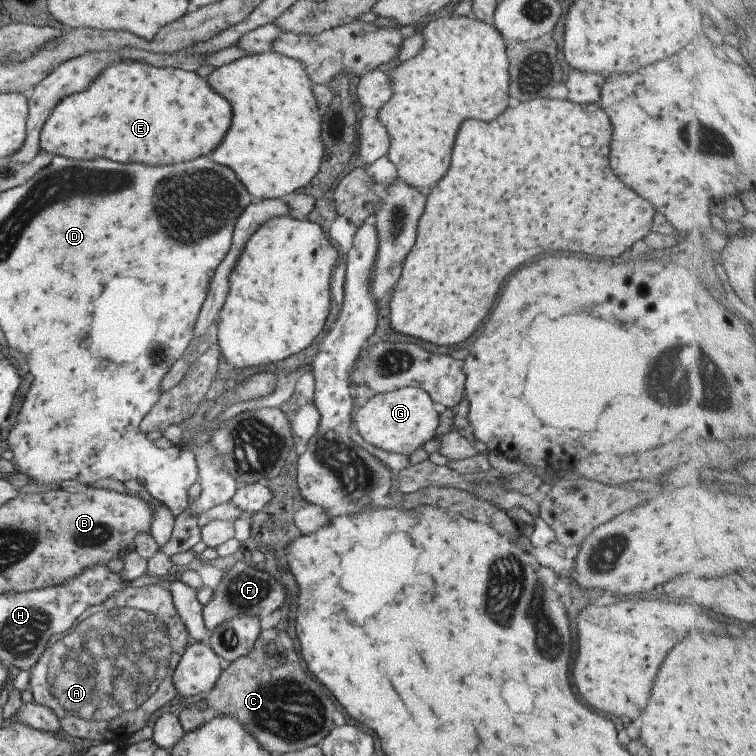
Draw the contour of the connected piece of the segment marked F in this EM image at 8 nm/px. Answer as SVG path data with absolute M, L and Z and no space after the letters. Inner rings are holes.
M236 561L233 566L227 568L224 577L213 589L211 600L202 606L202 621L209 633L224 620L229 620L233 616L241 616L241 613L257 618L269 616L273 610L277 610L281 606L283 598L285 598L283 586L275 578L271 578L269 574L256 567Z

